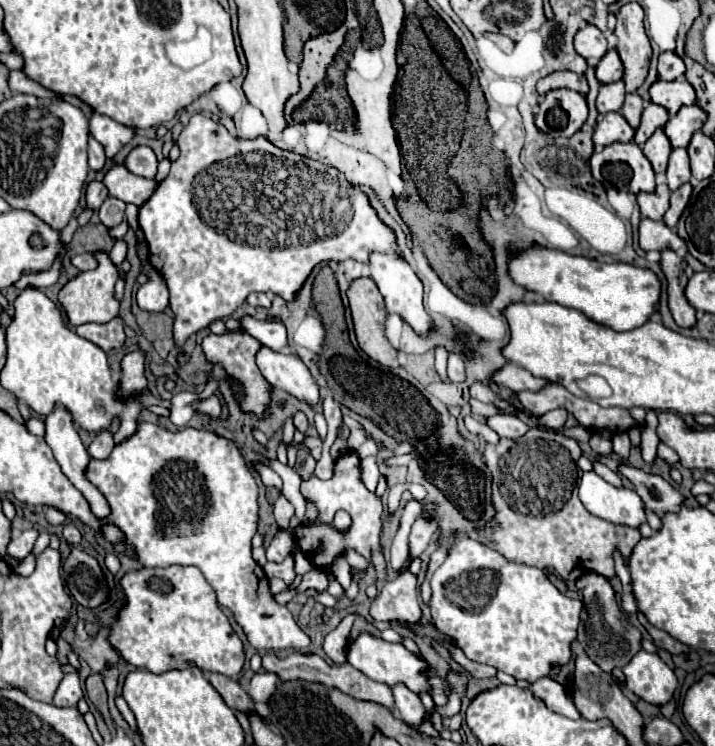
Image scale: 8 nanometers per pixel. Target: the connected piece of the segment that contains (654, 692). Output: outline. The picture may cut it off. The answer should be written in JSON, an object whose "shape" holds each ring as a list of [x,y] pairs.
{"shape":[[[643,649],[623,667],[623,673],[627,689],[653,705],[667,703],[677,687],[677,677],[671,667],[663,663],[657,653]]]}

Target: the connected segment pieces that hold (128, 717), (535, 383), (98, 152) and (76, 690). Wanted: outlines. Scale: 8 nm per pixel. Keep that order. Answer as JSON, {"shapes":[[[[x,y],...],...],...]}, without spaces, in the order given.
{"shapes":[[[[117,695],[117,697],[115,697],[115,703],[117,703],[117,707],[119,707],[121,715],[125,717],[125,721],[131,725],[131,729],[137,729],[137,725],[135,725],[135,715],[133,715],[133,711],[129,709],[127,701],[125,701],[121,695]]],[[[511,361],[493,373],[493,381],[495,385],[505,385],[511,391],[539,391],[545,385],[543,379],[533,377],[529,371]]],[[[89,137],[89,167],[91,169],[101,169],[105,163],[105,151],[103,145],[97,143],[93,137]]],[[[69,673],[63,677],[57,693],[55,693],[55,705],[57,707],[75,707],[77,701],[83,697],[83,687],[77,673]]]]}

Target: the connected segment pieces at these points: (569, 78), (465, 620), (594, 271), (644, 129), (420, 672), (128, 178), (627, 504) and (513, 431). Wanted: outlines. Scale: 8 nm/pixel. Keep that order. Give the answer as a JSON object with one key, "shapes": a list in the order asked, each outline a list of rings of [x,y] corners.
{"shapes":[[[[557,71],[557,73],[551,73],[551,75],[537,81],[537,93],[539,95],[547,95],[549,91],[553,91],[557,87],[569,87],[581,95],[587,95],[587,91],[589,91],[585,77],[571,73],[571,71]]],[[[463,537],[451,547],[445,563],[435,571],[431,589],[433,597],[429,609],[433,625],[439,633],[451,637],[467,659],[491,665],[513,675],[515,679],[525,679],[529,683],[547,677],[553,667],[563,667],[569,663],[571,643],[577,637],[583,603],[579,599],[569,599],[567,595],[563,595],[549,581],[545,571],[521,563],[511,563],[477,539]]],[[[539,243],[507,253],[507,273],[527,291],[535,291],[547,301],[555,301],[563,307],[577,309],[595,323],[611,327],[613,331],[631,331],[641,327],[655,311],[661,291],[657,275],[649,269],[629,263],[601,263],[597,259],[549,249]]],[[[649,103],[649,105],[643,109],[641,125],[639,125],[637,131],[635,131],[633,141],[635,141],[637,145],[643,145],[643,143],[655,133],[655,129],[663,127],[665,123],[667,123],[667,109],[661,107],[661,105]]],[[[367,633],[359,635],[347,649],[347,661],[359,669],[361,673],[365,673],[369,679],[377,681],[377,683],[385,683],[389,687],[395,687],[397,683],[407,685],[413,693],[431,693],[431,673],[429,673],[429,663],[421,657],[417,657],[415,653],[411,653],[409,649],[405,649],[401,643],[387,643],[379,637],[371,637]]],[[[117,163],[109,169],[103,178],[103,183],[112,197],[119,197],[125,203],[135,203],[137,207],[143,205],[157,188],[156,180],[149,180],[133,175],[125,163]]],[[[595,471],[583,473],[579,483],[579,499],[593,515],[605,521],[623,523],[629,527],[639,527],[645,523],[643,501],[637,491],[625,487],[617,489]]],[[[491,415],[487,417],[487,425],[499,433],[499,437],[509,437],[509,439],[517,439],[521,437],[529,427],[519,421],[513,415]]]]}

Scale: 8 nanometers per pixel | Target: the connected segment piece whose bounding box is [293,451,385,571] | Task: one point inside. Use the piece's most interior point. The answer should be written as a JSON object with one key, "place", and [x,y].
{"place":[321,541]}

